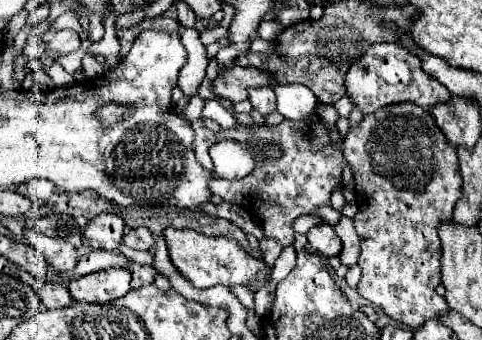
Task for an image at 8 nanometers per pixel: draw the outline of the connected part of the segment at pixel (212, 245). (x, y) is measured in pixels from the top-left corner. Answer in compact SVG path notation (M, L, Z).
M166 228L162 234L166 238L166 244L168 244L170 258L172 258L174 266L196 288L212 288L214 284L224 284L224 286L242 284L242 286L248 286L252 280L264 280L270 274L262 260L252 258L232 238L212 238L212 236L198 234L194 230L176 230L176 228Z

